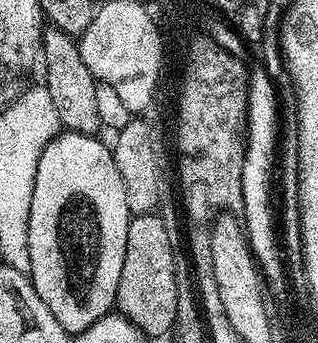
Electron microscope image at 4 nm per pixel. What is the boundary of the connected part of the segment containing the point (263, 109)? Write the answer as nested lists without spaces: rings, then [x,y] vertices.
[[[256,63],[256,66],[253,64],[249,70],[247,85],[247,125],[252,137],[247,143],[250,151],[244,151],[242,165],[242,219],[245,234],[248,236],[248,243],[251,245],[257,264],[266,265],[265,269],[268,269],[270,277],[272,277],[272,273],[276,273],[276,249],[274,249],[272,231],[270,231],[268,207],[264,205],[264,191],[266,191],[266,171],[270,165],[272,141],[278,141],[279,138],[279,130],[274,127],[274,118],[280,115],[279,111],[280,106],[275,83],[269,77],[263,64]]]

